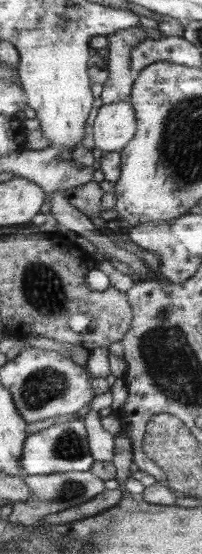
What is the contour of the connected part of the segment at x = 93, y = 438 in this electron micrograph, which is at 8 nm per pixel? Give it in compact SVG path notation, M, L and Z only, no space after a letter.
M99 394L94 396L89 402L89 410L82 417L85 427L88 428L88 441L90 442L90 451L96 461L111 461L115 456L116 435L103 428L101 424L101 414L99 410L110 407L112 401L111 394Z

